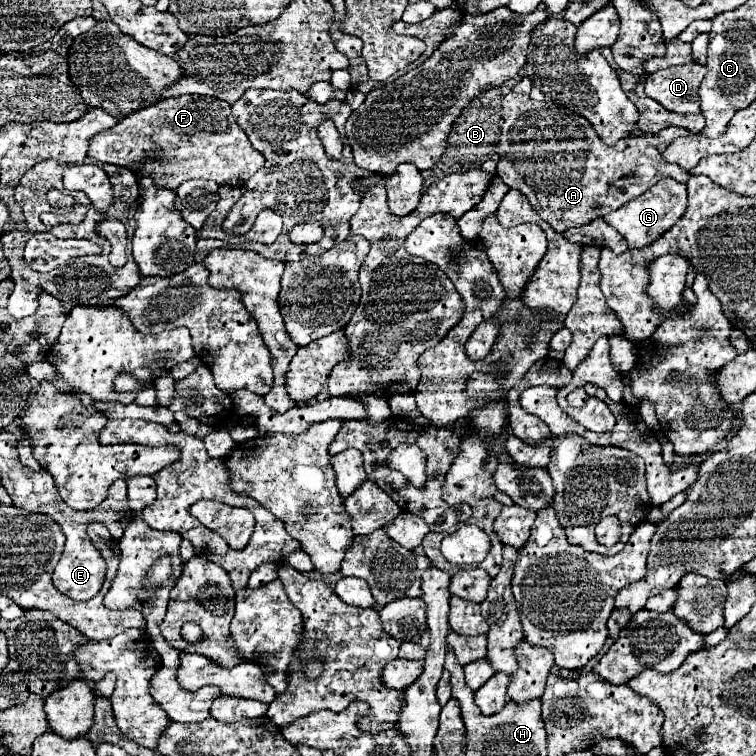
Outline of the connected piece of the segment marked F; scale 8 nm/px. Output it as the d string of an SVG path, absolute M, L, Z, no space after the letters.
M179 95L173 99L163 99L147 109L139 109L137 113L123 117L117 125L113 125L113 129L91 137L87 157L93 157L101 163L127 167L137 173L137 177L155 175L155 183L161 189L171 191L175 191L187 179L211 179L217 185L243 187L245 181L255 175L265 163L265 157L251 147L247 135L233 119L231 105L227 101L219 101L207 95Z

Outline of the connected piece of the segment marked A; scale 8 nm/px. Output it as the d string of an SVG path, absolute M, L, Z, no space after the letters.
M523 77L511 93L503 99L503 111L521 111L521 121L507 127L507 131L501 135L501 141L497 143L495 153L499 155L499 167L497 175L503 179L503 183L511 189L519 189L535 213L547 221L555 233L563 235L567 229L575 225L587 225L587 221L593 221L599 215L607 215L627 201L639 197L649 187L653 187L657 181L665 177L673 177L681 183L685 183L691 174L679 165L669 163L663 159L663 155L649 145L647 137L625 137L617 145L607 147L601 143L601 139L595 135L591 123L571 111L563 111L563 107L553 103L539 103L529 97L531 81L529 77Z

